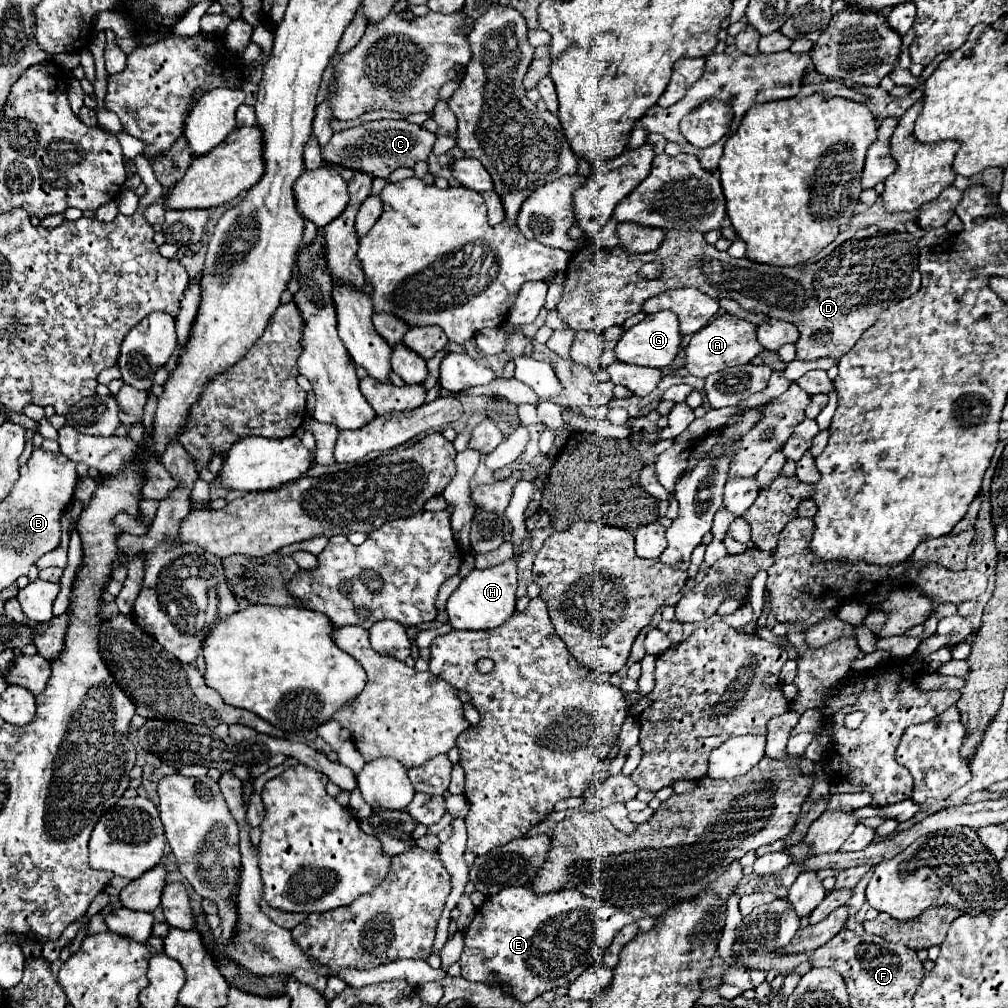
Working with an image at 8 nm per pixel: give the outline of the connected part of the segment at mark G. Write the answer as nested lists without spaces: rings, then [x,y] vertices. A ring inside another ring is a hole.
[[[672,311],[652,313],[646,315],[642,323],[628,329],[616,345],[616,359],[632,365],[646,365],[646,367],[666,367],[674,361],[680,351],[680,327],[678,317]]]

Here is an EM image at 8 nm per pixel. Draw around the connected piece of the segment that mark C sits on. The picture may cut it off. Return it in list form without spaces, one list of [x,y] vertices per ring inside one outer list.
[[[380,119],[380,121],[366,121],[358,127],[334,133],[332,139],[326,143],[326,147],[322,149],[322,155],[324,155],[324,161],[332,167],[368,171],[368,175],[372,177],[386,179],[398,167],[414,167],[418,161],[426,161],[434,147],[434,141],[436,141],[436,135],[424,129],[422,125]]]

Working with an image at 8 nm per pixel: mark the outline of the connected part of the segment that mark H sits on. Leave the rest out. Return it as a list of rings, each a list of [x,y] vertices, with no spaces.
[[[514,557],[490,569],[474,569],[468,573],[460,587],[450,595],[446,609],[454,629],[494,629],[500,627],[512,613],[516,603],[516,561]]]

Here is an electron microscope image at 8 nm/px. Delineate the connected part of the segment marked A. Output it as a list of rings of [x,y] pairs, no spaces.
[[[724,313],[722,317],[716,317],[710,325],[700,329],[692,335],[688,347],[686,347],[686,367],[694,377],[708,377],[712,373],[724,371],[734,365],[750,363],[756,355],[760,355],[764,347],[756,341],[756,325],[738,319],[736,315]]]

